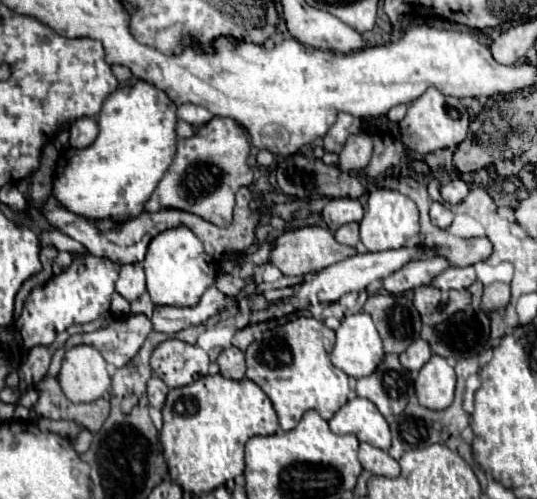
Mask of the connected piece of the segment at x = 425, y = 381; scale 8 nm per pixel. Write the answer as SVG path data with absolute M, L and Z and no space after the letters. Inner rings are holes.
M432 355L432 359L420 369L414 389L418 403L426 409L440 411L446 409L454 399L456 375L444 357Z

